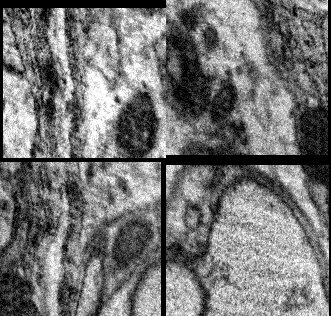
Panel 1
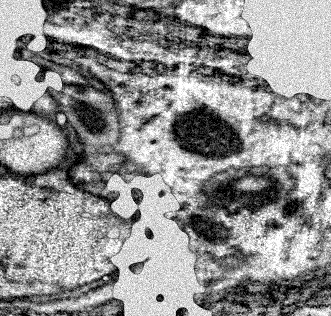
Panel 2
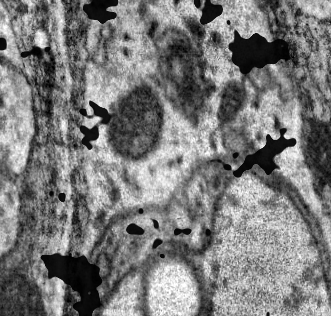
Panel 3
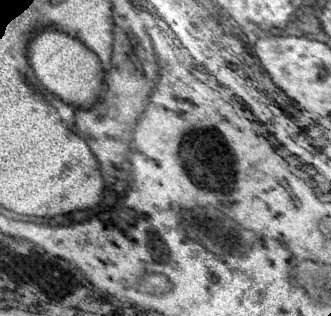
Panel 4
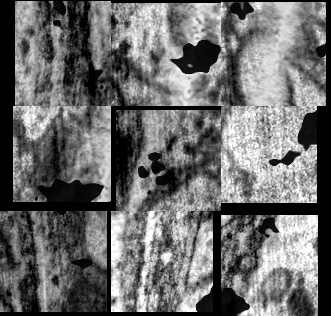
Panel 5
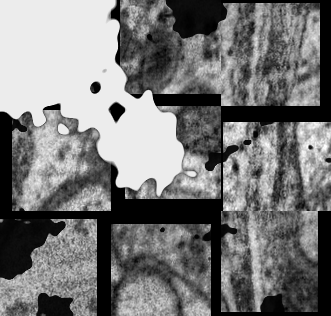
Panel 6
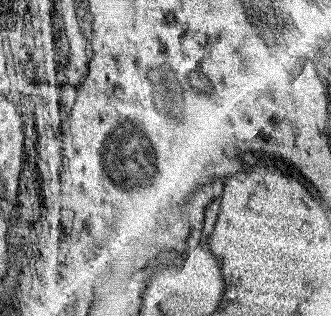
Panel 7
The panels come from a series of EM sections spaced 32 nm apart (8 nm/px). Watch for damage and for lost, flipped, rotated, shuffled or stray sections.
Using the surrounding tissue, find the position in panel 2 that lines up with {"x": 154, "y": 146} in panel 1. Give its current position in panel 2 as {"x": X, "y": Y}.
{"x": 186, "y": 148}

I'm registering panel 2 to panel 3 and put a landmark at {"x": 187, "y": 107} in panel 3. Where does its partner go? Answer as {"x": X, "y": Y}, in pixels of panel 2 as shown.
{"x": 212, "y": 187}

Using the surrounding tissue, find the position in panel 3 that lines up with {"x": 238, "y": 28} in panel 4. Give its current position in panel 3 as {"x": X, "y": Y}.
{"x": 22, "y": 198}

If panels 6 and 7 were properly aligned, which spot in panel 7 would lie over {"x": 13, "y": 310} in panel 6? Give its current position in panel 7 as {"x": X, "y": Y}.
{"x": 317, "y": 283}

